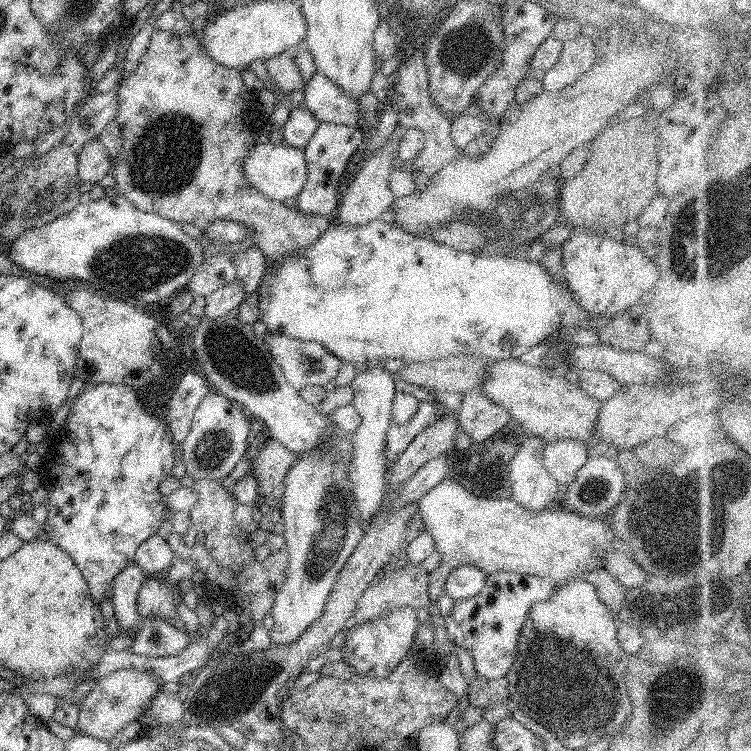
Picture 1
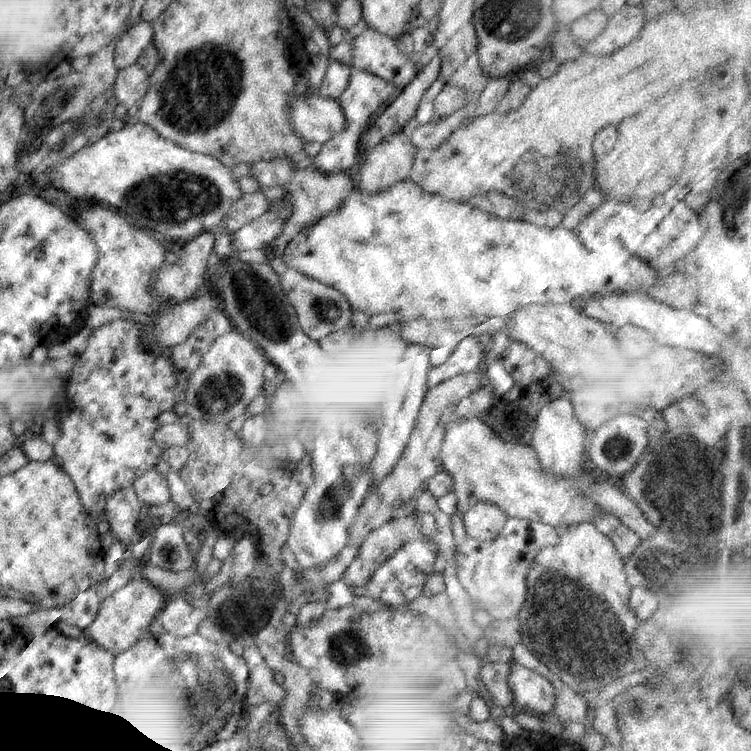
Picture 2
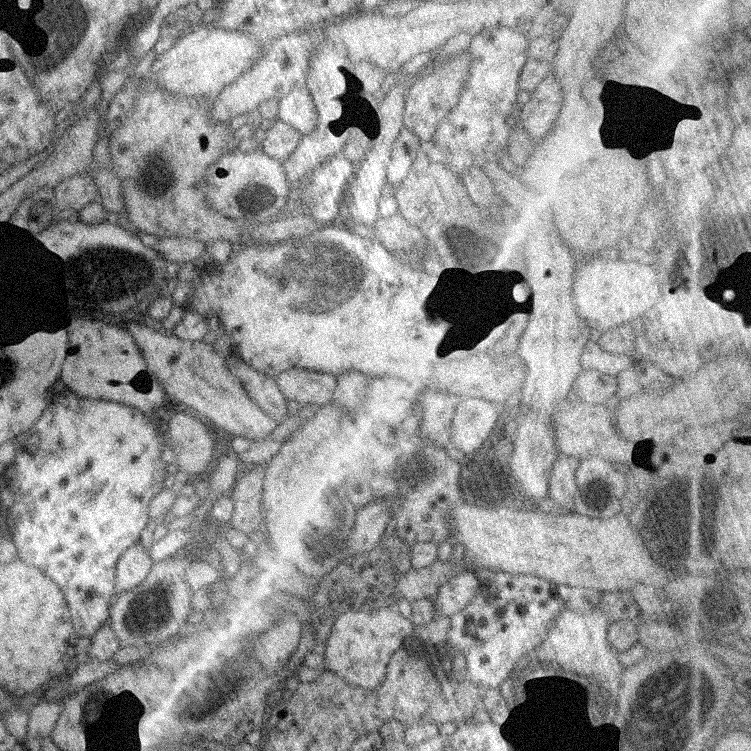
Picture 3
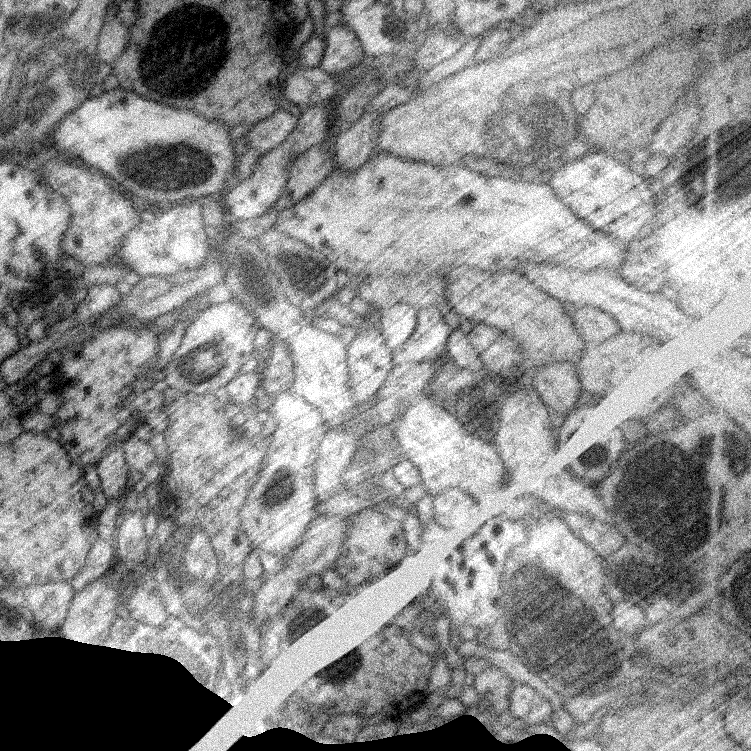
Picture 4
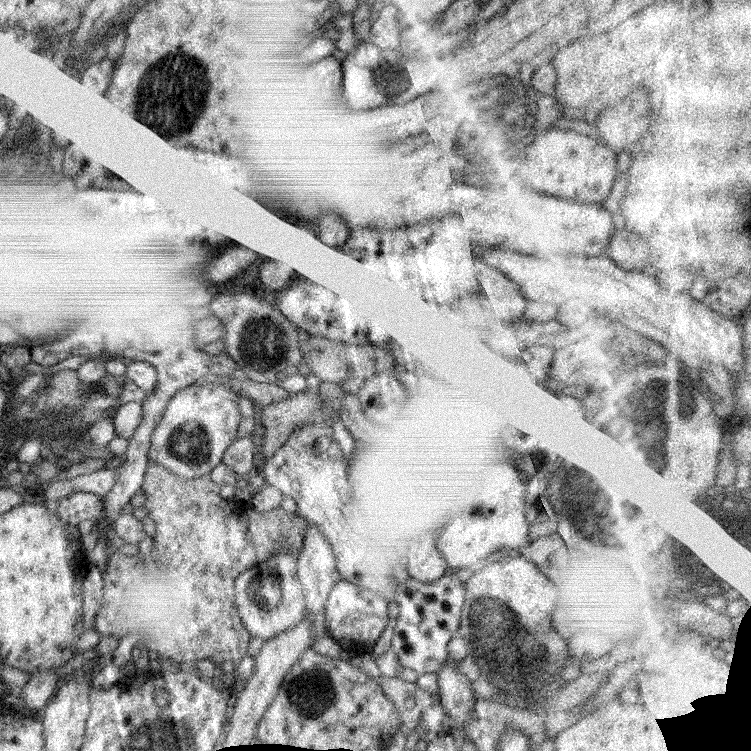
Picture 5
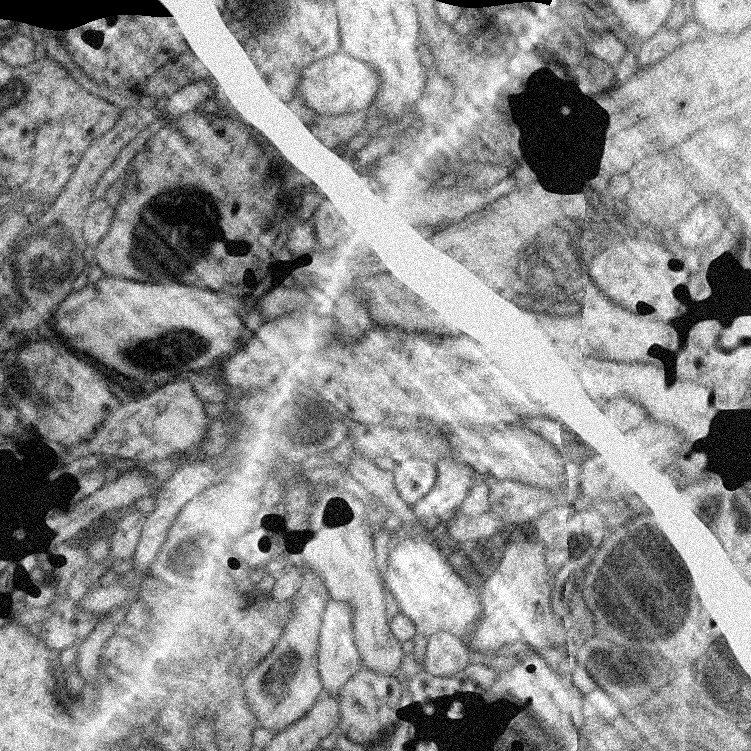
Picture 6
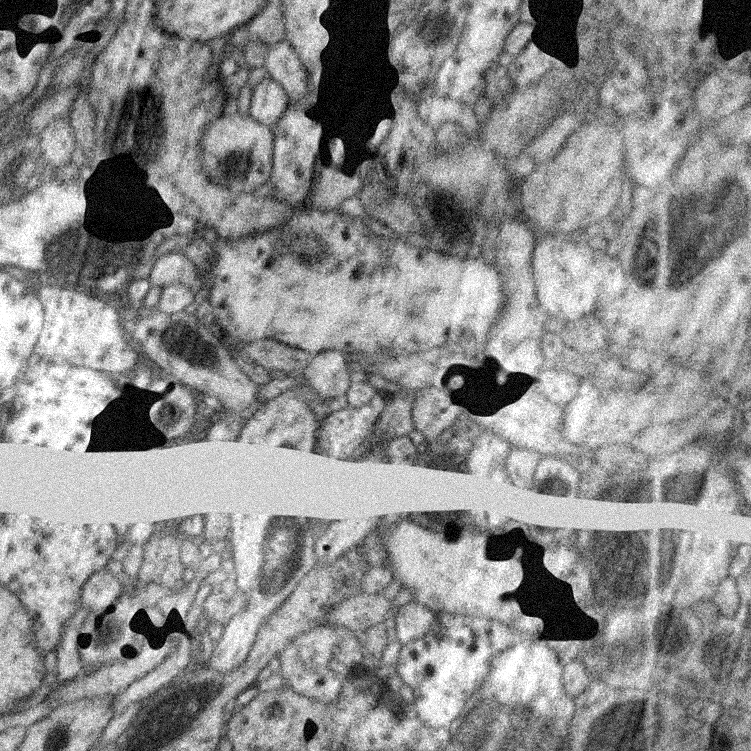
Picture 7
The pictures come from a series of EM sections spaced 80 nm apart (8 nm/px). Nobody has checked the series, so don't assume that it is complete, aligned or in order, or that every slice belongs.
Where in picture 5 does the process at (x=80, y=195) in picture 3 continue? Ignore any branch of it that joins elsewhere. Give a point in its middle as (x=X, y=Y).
(x=95, y=82)

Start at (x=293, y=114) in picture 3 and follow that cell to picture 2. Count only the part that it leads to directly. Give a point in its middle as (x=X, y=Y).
(x=372, y=51)

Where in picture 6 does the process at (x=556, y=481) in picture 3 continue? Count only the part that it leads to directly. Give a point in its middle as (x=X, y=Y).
(x=559, y=528)

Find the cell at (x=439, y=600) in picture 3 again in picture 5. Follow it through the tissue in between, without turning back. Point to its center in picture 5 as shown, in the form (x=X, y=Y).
(x=425, y=562)

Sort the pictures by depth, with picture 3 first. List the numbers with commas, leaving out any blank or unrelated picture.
3, 7, 1, 2, 4, 6, 5

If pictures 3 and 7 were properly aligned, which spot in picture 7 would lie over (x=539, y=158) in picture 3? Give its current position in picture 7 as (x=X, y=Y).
(x=520, y=122)

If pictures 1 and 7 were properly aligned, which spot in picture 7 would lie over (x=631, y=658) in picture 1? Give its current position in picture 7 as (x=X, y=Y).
(x=572, y=705)

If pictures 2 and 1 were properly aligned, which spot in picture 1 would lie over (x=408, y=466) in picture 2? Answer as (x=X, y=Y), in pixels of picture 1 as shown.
(x=382, y=530)

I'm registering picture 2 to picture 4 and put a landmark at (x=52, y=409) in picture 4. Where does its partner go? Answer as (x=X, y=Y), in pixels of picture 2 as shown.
(x=63, y=438)

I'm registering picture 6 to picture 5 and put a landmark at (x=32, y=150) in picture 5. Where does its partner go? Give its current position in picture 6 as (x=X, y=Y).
(x=60, y=240)

